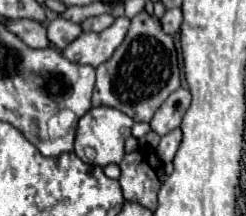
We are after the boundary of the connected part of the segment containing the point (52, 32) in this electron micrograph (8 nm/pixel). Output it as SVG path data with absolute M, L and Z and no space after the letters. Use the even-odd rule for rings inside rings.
M62 17L50 21L48 27L46 27L46 31L48 31L48 41L54 47L58 47L58 49L64 49L64 45L68 45L68 41L74 41L82 33L82 29L80 29L78 23L66 21Z

